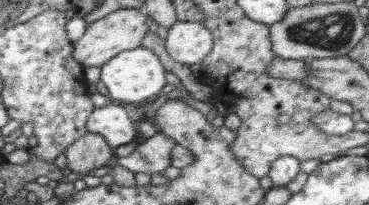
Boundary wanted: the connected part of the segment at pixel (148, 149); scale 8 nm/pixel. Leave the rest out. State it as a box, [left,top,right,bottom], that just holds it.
[117,131,175,173]

